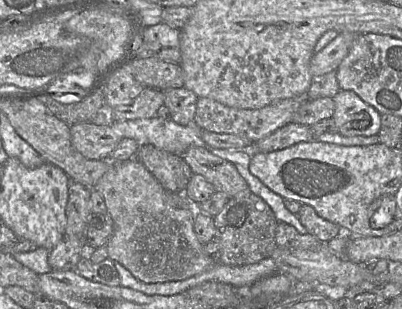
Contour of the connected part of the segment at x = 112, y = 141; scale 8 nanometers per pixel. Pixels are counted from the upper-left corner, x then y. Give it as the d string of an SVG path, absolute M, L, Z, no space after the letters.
M91 122L71 125L70 133L73 148L91 160L109 160L122 139L110 126Z

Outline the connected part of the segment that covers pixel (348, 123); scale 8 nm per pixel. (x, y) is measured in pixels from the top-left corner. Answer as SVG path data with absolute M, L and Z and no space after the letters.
M341 90L333 98L335 110L332 119L336 131L343 136L378 135L381 129L381 114L371 105L364 102L354 91Z

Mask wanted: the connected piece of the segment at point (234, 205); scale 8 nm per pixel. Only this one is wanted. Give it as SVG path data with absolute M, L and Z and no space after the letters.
M251 191L230 198L220 213L213 218L216 228L215 239L221 247L220 262L216 264L255 264L270 258L277 248L275 236L279 222L268 204Z

